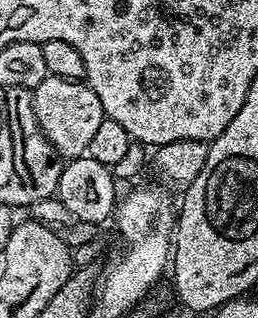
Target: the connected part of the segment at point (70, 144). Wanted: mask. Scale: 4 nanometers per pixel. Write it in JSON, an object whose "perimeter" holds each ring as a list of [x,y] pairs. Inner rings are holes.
{"perimeter":[[[47,75],[45,82],[37,86],[31,94],[35,107],[35,117],[45,138],[64,158],[78,158],[86,153],[89,141],[104,120],[101,98],[90,84],[77,80],[66,80]]]}

